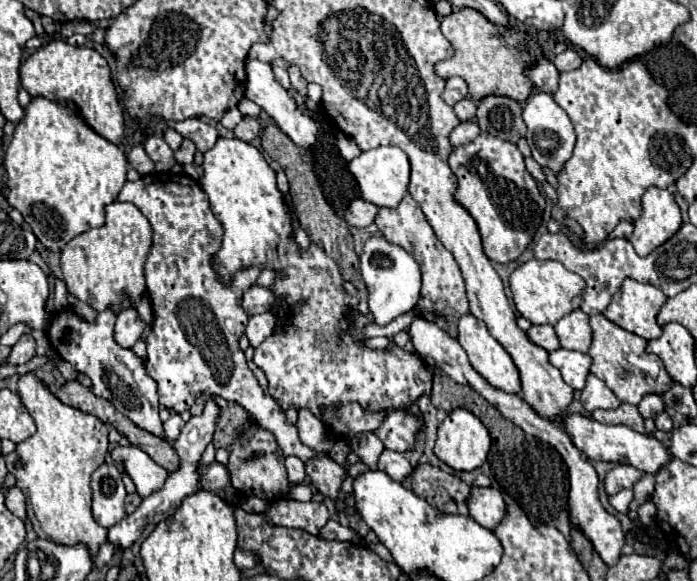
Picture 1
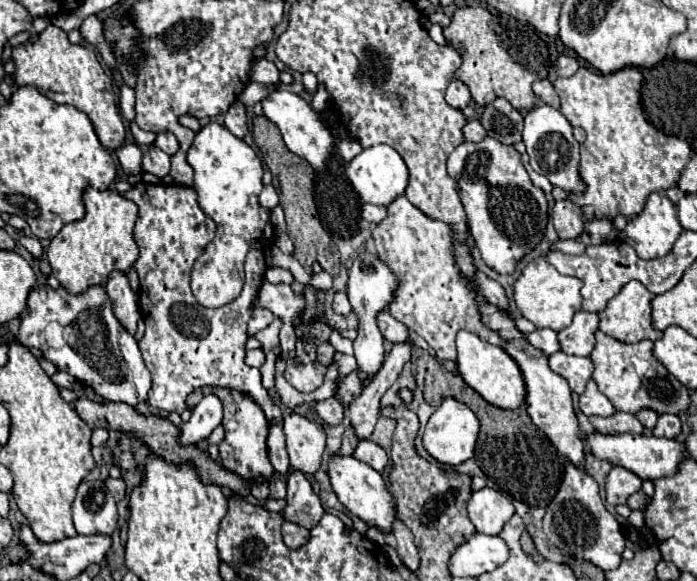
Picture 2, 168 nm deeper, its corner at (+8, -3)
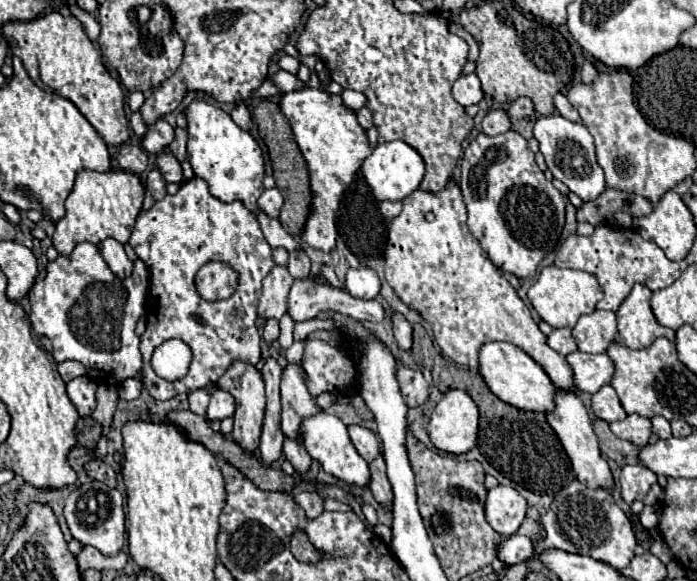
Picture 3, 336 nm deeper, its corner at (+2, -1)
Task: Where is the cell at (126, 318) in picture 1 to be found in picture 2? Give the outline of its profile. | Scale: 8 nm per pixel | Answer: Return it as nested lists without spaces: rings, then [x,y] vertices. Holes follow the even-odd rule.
[[[113,271],[111,279],[105,285],[105,291],[113,301],[113,311],[115,311],[115,317],[119,319],[119,323],[131,335],[135,335],[141,313],[139,313],[139,305],[137,305],[137,295],[131,291],[127,277],[121,271]]]

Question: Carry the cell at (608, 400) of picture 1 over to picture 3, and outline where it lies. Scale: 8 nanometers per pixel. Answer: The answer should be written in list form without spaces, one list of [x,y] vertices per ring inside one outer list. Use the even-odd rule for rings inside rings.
[[[605,385],[601,387],[595,395],[593,395],[593,413],[599,417],[599,419],[605,419],[605,421],[619,421],[619,419],[625,419],[627,413],[623,411],[621,407],[621,401],[615,393],[615,389],[611,385]]]

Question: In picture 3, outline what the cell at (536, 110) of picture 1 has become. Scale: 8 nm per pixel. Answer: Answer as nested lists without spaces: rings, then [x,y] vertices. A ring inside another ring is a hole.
[[[559,113],[541,115],[535,123],[535,139],[539,141],[545,163],[555,179],[563,181],[583,201],[593,201],[605,191],[605,175],[595,157],[593,135],[579,123],[567,121]]]

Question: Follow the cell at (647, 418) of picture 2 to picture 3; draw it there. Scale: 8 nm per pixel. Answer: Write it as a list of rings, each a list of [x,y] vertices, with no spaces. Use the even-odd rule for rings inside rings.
[[[653,417],[653,433],[659,437],[659,439],[669,439],[671,437],[671,427],[669,427],[669,421],[665,417]]]

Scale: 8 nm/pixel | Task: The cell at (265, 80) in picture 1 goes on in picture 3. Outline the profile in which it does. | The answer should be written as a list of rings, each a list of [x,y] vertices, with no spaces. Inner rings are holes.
[[[307,87],[301,91],[285,93],[281,97],[279,107],[291,123],[295,141],[309,169],[309,185],[311,185],[313,201],[311,201],[311,213],[307,217],[305,229],[301,231],[301,239],[309,247],[329,253],[335,249],[335,241],[339,235],[337,211],[339,211],[341,195],[355,181],[361,163],[373,151],[373,147],[369,145],[367,131],[357,123],[355,111],[343,105],[341,95],[327,93],[325,89]]]

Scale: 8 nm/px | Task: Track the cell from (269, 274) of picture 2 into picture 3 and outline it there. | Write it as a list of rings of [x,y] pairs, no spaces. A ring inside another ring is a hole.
[[[275,265],[263,279],[263,295],[259,299],[259,315],[263,319],[281,319],[287,311],[287,297],[293,285],[293,277],[287,267]]]

